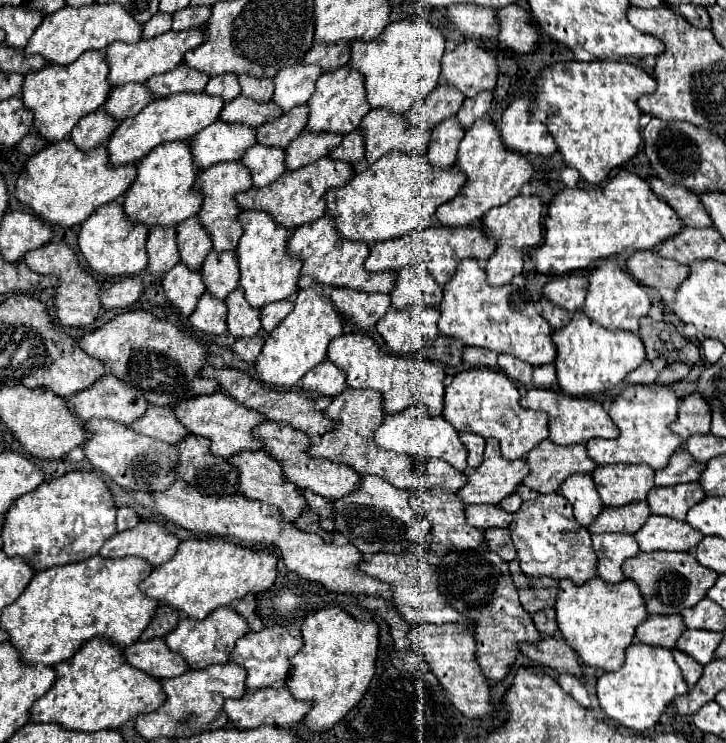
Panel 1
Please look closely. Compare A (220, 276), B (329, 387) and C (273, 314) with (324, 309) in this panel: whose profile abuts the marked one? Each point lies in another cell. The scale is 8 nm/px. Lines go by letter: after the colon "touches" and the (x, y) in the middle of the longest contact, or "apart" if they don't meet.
A: apart
B: touches (308, 370)
C: touches (284, 318)

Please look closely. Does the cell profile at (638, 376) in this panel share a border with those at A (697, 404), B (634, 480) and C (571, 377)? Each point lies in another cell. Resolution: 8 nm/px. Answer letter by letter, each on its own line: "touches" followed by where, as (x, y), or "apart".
A: apart
B: apart
C: touches (634, 369)

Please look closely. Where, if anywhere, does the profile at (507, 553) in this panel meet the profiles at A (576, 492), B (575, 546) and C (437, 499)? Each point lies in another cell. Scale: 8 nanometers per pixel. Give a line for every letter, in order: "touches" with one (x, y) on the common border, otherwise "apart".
A: apart
B: touches (512, 542)
C: touches (483, 537)

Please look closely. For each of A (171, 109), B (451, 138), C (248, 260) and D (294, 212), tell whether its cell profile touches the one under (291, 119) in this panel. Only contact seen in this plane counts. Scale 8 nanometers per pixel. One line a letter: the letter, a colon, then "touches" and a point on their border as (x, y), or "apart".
A: apart
B: apart
C: apart
D: apart

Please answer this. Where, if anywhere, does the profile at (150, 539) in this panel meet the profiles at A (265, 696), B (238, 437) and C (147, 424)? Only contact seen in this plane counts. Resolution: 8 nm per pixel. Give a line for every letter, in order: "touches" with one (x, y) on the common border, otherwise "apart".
A: apart
B: apart
C: apart

